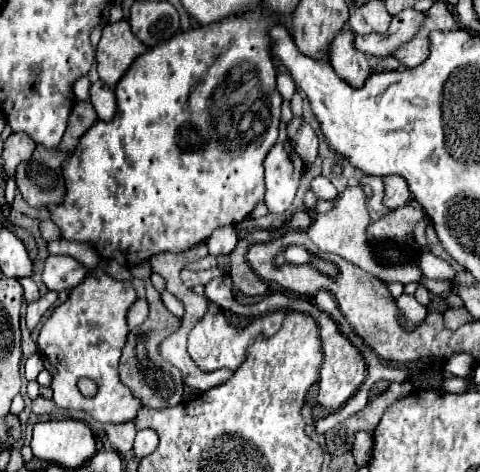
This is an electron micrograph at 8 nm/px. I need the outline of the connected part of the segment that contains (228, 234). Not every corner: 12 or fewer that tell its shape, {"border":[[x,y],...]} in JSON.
{"border":[[216,228],[204,244],[210,256],[230,254],[238,242],[236,228]]}

